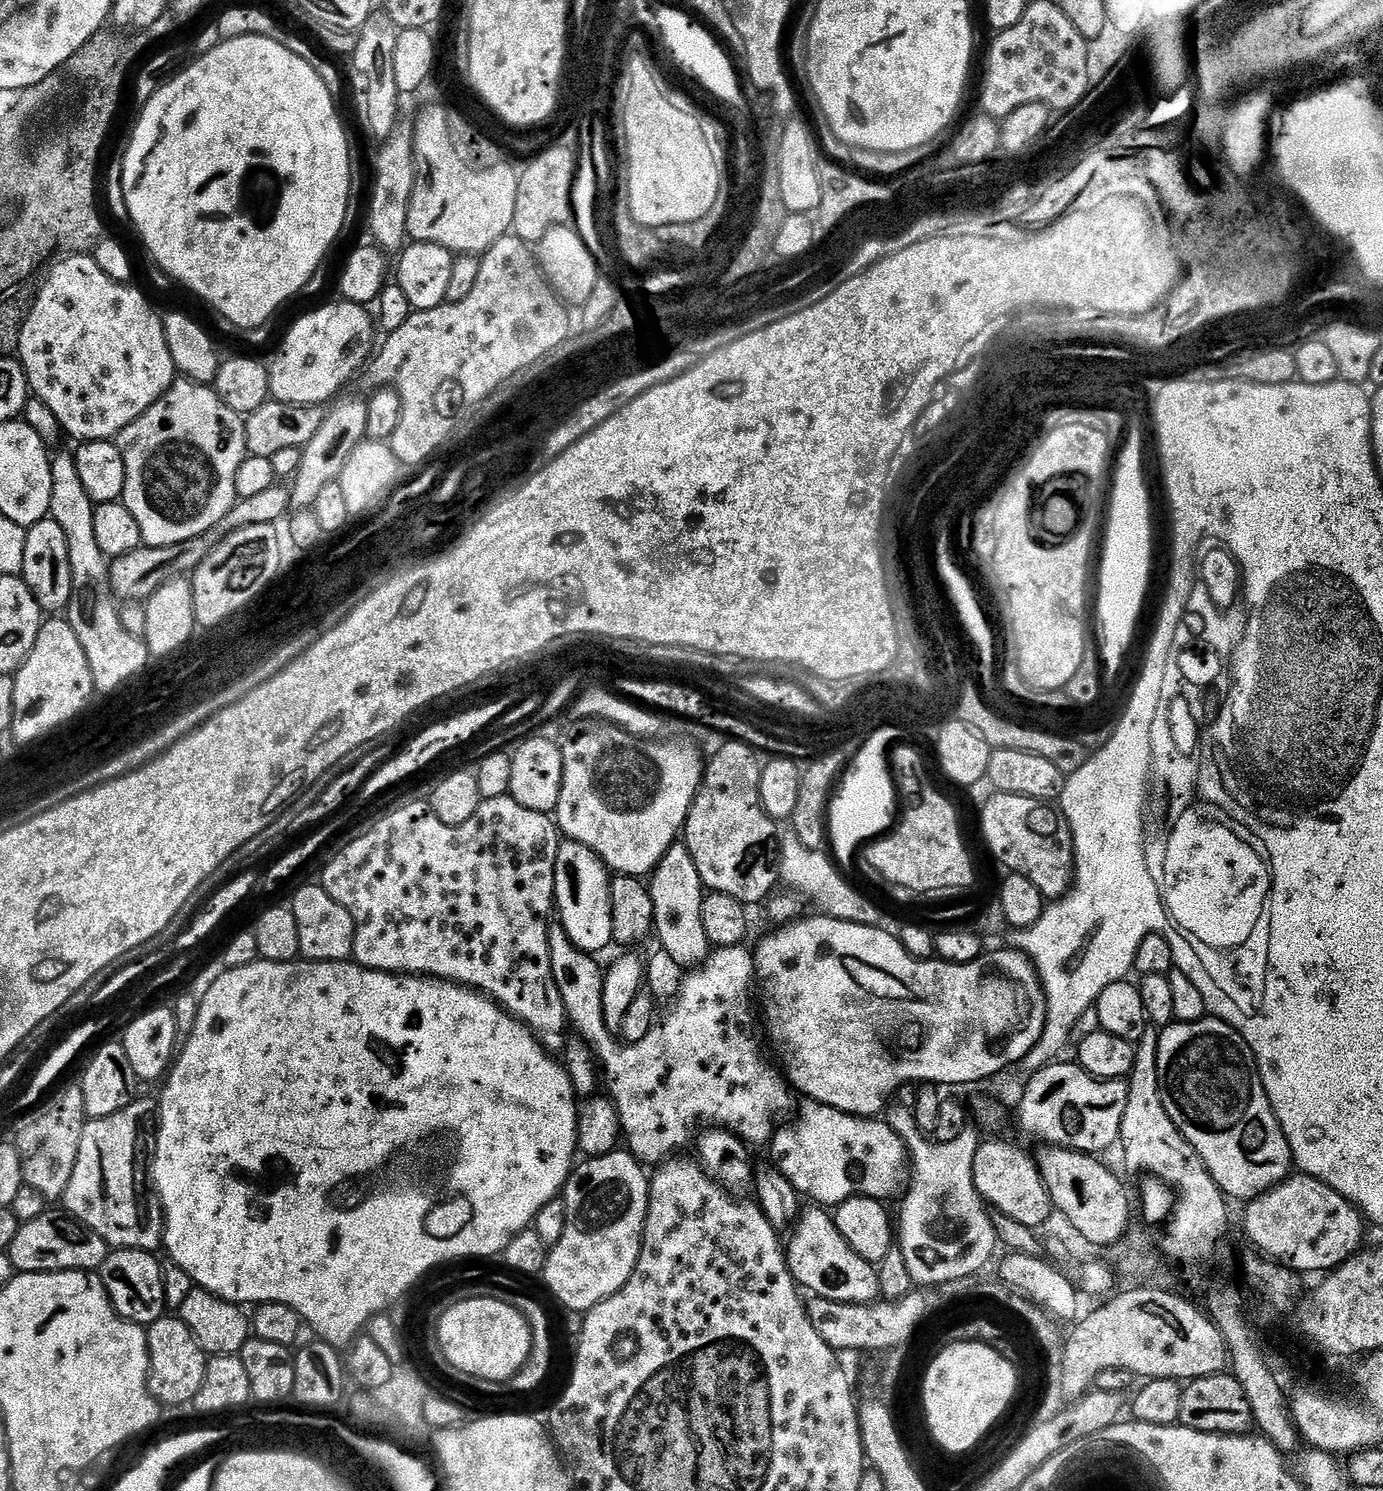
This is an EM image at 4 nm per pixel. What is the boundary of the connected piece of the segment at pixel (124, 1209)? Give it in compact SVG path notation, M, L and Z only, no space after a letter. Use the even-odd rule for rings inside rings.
M137 1098L118 1114L89 1119L82 1130L78 1162L74 1162L74 1174L70 1174L62 1204L68 1207L67 1215L101 1236L109 1249L133 1248L155 1253L164 1239L160 1202L150 1191L150 1136L144 1133L151 1133L153 1128L153 1101L151 1104Z

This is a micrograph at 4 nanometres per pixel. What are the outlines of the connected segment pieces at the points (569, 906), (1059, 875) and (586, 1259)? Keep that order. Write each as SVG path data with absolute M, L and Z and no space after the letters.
M568 840L561 843L554 870L556 883L555 911L559 927L566 930L570 942L578 950L600 954L604 947L612 944L612 915L610 914L610 870L600 855L578 842Z
M992 794L984 804L980 824L984 827L984 840L989 850L1005 864L1008 872L1030 878L1049 901L1066 895L1074 879L1076 855L1072 853L1068 822L1051 803L1014 794Z
M627 1150L593 1156L580 1163L573 1167L562 1189L562 1199L566 1206L566 1230L562 1230L562 1238L558 1238L558 1242L551 1245L542 1273L542 1280L548 1283L557 1302L565 1304L570 1311L577 1314L589 1312L606 1298L618 1294L618 1290L622 1290L622 1286L630 1282L630 1274L634 1274L644 1237L650 1183L649 1173L644 1173L645 1165Z

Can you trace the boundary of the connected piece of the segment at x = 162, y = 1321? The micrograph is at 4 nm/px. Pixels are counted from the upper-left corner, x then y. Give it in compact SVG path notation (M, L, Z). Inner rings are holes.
M179 1315L159 1316L153 1324L147 1325L148 1333L148 1389L152 1397L162 1406L188 1404L195 1401L198 1390L202 1390L202 1378L206 1378L208 1353L198 1346L190 1326L182 1322Z

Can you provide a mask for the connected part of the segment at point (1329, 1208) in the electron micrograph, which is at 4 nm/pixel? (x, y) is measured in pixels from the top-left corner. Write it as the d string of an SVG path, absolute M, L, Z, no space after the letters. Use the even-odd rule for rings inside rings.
M1289 1175L1269 1192L1247 1201L1245 1208L1244 1232L1252 1248L1296 1273L1331 1273L1361 1251L1366 1221L1360 1209L1313 1176Z

